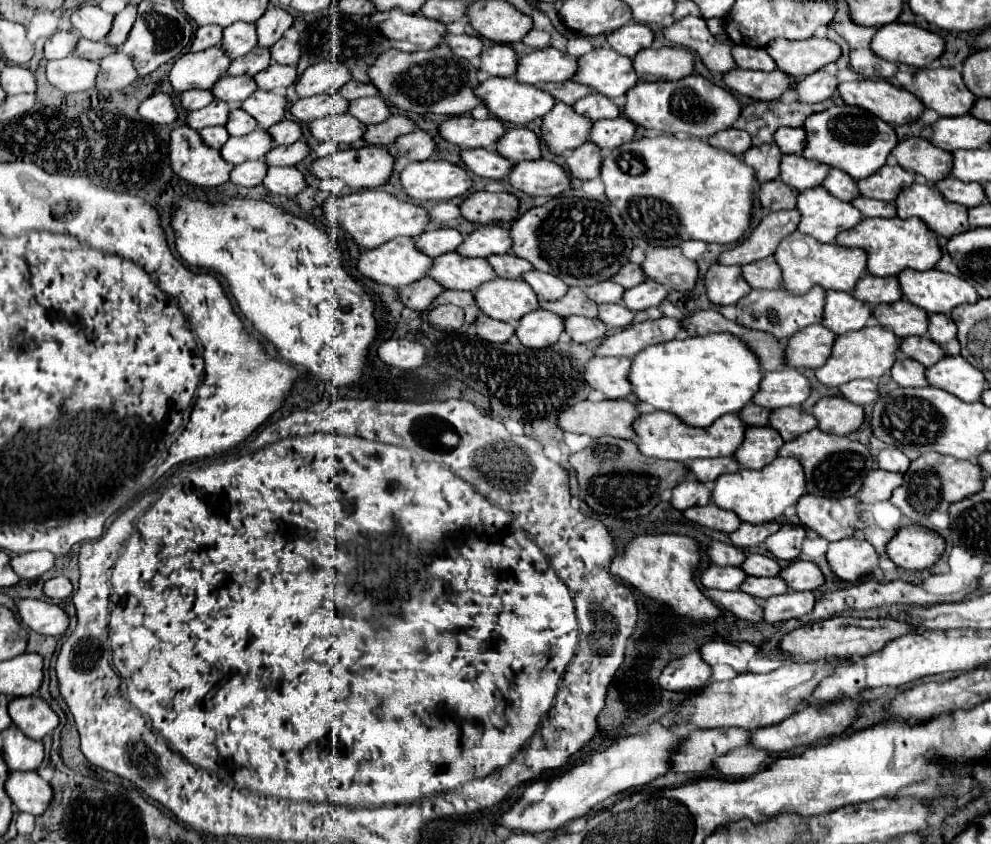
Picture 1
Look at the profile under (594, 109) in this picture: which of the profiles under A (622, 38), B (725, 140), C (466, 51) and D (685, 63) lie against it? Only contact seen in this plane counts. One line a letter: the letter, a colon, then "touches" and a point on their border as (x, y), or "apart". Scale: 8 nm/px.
A: apart
B: apart
C: apart
D: apart

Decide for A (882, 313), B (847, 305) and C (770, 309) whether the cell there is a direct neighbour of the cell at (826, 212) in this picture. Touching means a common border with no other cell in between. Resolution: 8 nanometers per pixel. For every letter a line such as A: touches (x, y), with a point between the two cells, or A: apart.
A: apart
B: apart
C: apart

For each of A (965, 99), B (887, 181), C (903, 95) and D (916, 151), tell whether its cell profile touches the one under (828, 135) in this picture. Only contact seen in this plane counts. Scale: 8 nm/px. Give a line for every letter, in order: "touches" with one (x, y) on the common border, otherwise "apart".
A: apart
B: touches (873, 172)
C: touches (870, 113)
D: touches (893, 149)

